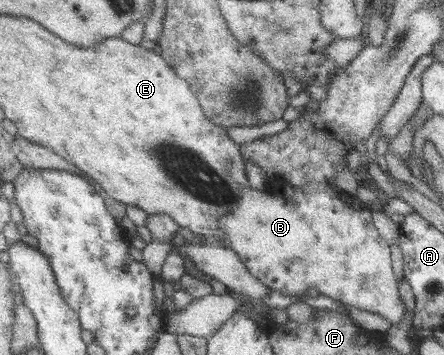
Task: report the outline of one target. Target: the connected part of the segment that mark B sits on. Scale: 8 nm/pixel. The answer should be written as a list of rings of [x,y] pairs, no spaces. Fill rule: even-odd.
[[[309,181],[303,188],[296,188],[295,194],[296,196],[289,200],[283,190],[273,190],[273,192],[269,192],[269,190],[256,190],[250,185],[249,187],[243,187],[243,199],[241,199],[237,208],[233,209],[233,212],[229,213],[229,215],[221,217],[220,228],[225,230],[228,239],[224,244],[233,248],[233,250],[241,256],[243,262],[245,262],[245,266],[249,268],[249,272],[251,272],[253,276],[260,278],[261,281],[272,289],[281,291],[283,295],[308,295],[311,288],[317,288],[321,295],[331,298],[332,300],[340,301],[347,306],[355,306],[355,308],[359,308],[362,311],[367,310],[367,312],[380,314],[383,318],[391,322],[391,326],[400,322],[406,313],[405,304],[403,304],[397,289],[398,282],[395,274],[393,274],[391,266],[389,245],[380,235],[376,225],[373,224],[371,208],[355,196],[351,196],[347,194],[347,192],[342,191],[339,187],[325,183],[317,183],[317,181]]]

